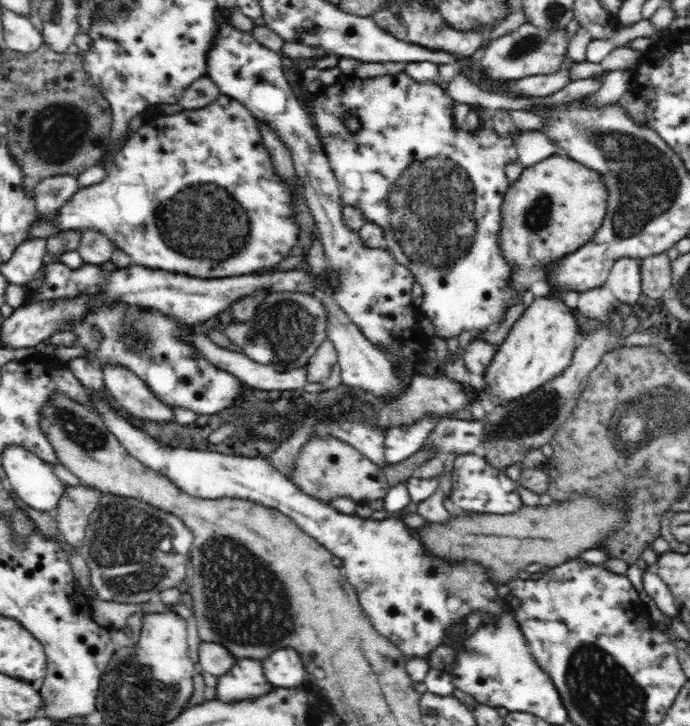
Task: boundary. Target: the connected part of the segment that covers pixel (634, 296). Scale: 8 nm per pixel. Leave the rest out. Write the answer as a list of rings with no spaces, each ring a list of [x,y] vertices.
[[[619,258],[612,265],[609,276],[603,284],[618,301],[626,304],[627,309],[636,303],[641,293],[640,265],[639,259]]]

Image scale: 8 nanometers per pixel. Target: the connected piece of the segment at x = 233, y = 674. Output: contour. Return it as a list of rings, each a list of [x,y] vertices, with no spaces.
[[[238,660],[226,674],[217,677],[214,687],[216,698],[224,702],[250,700],[272,690],[272,684],[265,677],[262,662],[258,660]]]

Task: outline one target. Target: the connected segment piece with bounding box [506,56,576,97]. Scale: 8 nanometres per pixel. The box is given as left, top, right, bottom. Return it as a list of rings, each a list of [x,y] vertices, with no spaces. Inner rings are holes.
[[[566,56],[561,70],[550,75],[536,75],[520,80],[510,80],[506,82],[508,85],[507,94],[521,94],[528,97],[543,97],[552,94],[558,90],[562,90],[564,86],[570,84],[570,68],[576,62],[572,62],[569,56]]]

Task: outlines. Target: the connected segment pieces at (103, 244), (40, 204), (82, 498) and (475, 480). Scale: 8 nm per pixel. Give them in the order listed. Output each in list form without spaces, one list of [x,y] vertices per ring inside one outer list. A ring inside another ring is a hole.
[[[96,229],[80,230],[81,237],[77,251],[84,262],[92,265],[110,263],[115,249],[114,243],[106,235]]]
[[[56,175],[38,182],[32,197],[39,214],[50,221],[55,221],[60,207],[68,202],[78,190],[77,176]]]
[[[80,484],[67,486],[66,492],[54,511],[60,534],[64,536],[64,545],[78,550],[82,545],[89,516],[101,501],[100,491],[93,487]]]
[[[461,460],[452,468],[452,502],[472,512],[492,512],[492,514],[512,514],[522,508],[518,482],[512,481],[504,471],[485,464],[478,460]]]

